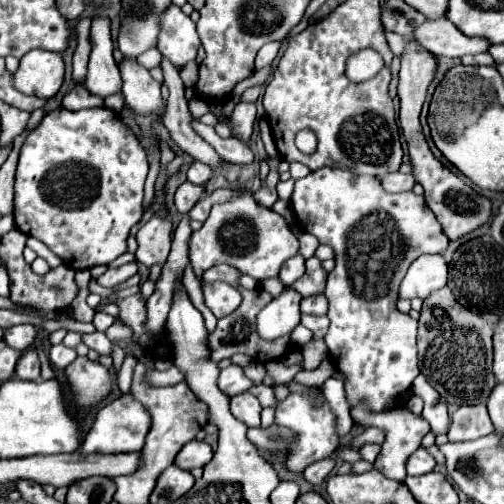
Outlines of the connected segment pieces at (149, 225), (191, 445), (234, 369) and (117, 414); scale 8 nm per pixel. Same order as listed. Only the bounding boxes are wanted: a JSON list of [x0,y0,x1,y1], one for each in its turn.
[[135,206,171,266],[173,440,213,470],[217,364,245,398],[81,394,151,454]]

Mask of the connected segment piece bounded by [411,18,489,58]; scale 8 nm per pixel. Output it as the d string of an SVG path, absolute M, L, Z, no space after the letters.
M443 18L425 20L415 32L411 34L419 46L423 46L433 56L447 56L447 58L459 58L465 54L479 54L487 52L489 42L483 38L469 38L461 34L451 22Z

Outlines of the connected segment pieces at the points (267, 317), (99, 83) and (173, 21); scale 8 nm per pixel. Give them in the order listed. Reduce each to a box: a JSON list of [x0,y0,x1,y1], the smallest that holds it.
[[257,288,301,340],[85,18,121,98],[159,4,201,68]]

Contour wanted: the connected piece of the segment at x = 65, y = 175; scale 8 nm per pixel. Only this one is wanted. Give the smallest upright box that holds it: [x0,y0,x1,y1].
[13,108,149,270]

